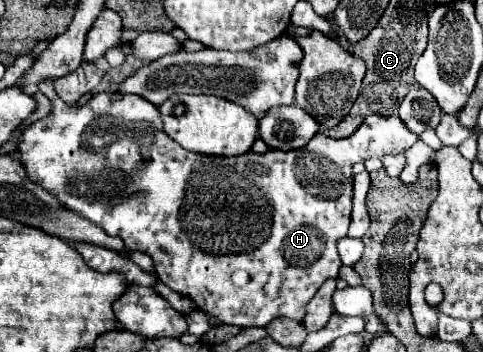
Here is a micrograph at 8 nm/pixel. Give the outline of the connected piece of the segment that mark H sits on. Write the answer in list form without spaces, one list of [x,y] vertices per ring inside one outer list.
[[[104,91],[92,95],[92,99],[82,105],[82,107],[68,107],[64,101],[54,97],[52,111],[50,115],[38,119],[36,123],[28,125],[24,133],[18,139],[16,153],[20,155],[20,161],[26,169],[26,175],[30,181],[40,185],[44,191],[52,193],[64,207],[70,211],[90,219],[94,225],[104,229],[112,237],[120,237],[126,243],[126,249],[130,251],[142,251],[148,253],[154,261],[154,271],[158,273],[158,279],[164,281],[164,285],[172,287],[174,291],[182,293],[184,297],[190,297],[200,309],[212,313],[208,315],[208,323],[212,327],[220,327],[222,321],[228,325],[238,325],[238,327],[266,327],[270,321],[286,317],[294,321],[302,321],[306,315],[306,305],[310,299],[316,295],[316,291],[322,287],[326,279],[336,279],[338,269],[342,265],[336,243],[346,237],[348,225],[350,225],[350,215],[352,215],[352,165],[358,161],[366,161],[368,157],[384,157],[384,155],[398,155],[404,153],[408,147],[414,145],[418,137],[398,119],[398,115],[392,117],[382,117],[382,115],[368,115],[360,129],[352,133],[346,139],[332,139],[326,137],[324,133],[316,133],[310,143],[298,151],[266,151],[266,153],[254,153],[248,151],[246,155],[240,157],[210,157],[210,155],[198,155],[192,151],[184,151],[174,139],[170,139],[162,131],[162,121],[158,119],[158,107],[146,101],[140,95],[132,93],[118,93],[118,91]]]

